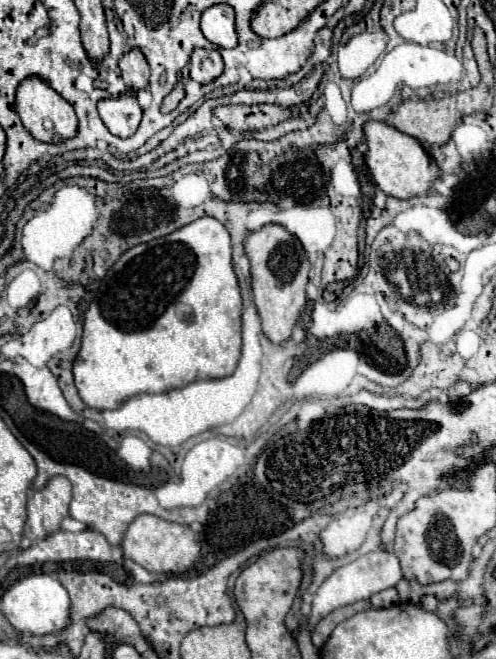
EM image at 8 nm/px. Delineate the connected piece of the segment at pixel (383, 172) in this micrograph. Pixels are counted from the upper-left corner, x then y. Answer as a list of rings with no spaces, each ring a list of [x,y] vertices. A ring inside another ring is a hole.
[[[379,120],[365,122],[363,136],[367,144],[365,162],[369,166],[373,182],[385,194],[395,196],[395,198],[411,198],[415,194],[425,194],[431,182],[439,176],[439,168],[433,164],[429,154],[423,150],[423,146],[413,136],[407,136],[399,132],[397,128],[385,122],[379,122]]]

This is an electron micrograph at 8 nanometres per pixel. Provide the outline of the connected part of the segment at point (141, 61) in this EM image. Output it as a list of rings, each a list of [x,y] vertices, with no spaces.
[[[131,48],[131,52],[125,52],[119,58],[119,70],[121,70],[121,76],[127,84],[127,88],[139,90],[139,88],[147,86],[149,64],[147,64],[143,52],[139,52],[139,48]]]

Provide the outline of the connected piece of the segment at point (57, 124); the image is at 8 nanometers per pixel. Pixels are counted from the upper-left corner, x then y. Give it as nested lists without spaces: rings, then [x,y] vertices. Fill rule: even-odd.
[[[27,76],[17,88],[15,94],[15,108],[23,122],[23,126],[41,142],[63,142],[75,136],[77,132],[77,116],[73,112],[73,106],[63,100],[45,80],[39,80],[39,76]]]

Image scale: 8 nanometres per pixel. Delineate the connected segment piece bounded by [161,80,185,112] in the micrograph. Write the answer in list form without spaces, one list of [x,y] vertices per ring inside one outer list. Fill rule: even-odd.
[[[179,80],[177,82],[177,86],[163,98],[163,102],[161,102],[161,112],[171,112],[177,104],[179,104],[179,100],[185,96],[185,90],[183,90],[183,82]]]

